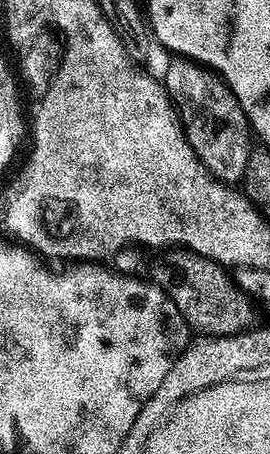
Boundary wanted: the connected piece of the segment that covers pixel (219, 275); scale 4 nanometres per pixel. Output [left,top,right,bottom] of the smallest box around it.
[164,248,254,338]

